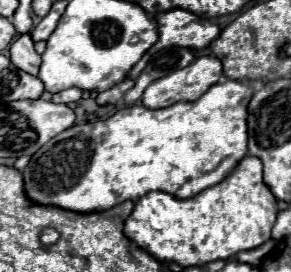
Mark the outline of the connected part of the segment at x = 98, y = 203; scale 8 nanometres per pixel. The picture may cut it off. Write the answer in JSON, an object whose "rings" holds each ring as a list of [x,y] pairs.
{"rings":[[[229,79],[227,83],[213,85],[193,103],[175,103],[155,111],[143,105],[131,105],[117,111],[111,119],[73,125],[31,157],[23,171],[25,197],[35,205],[53,205],[75,213],[107,211],[127,199],[139,201],[149,191],[163,191],[177,199],[195,197],[229,177],[247,155],[247,103],[251,95],[251,85]]]}

